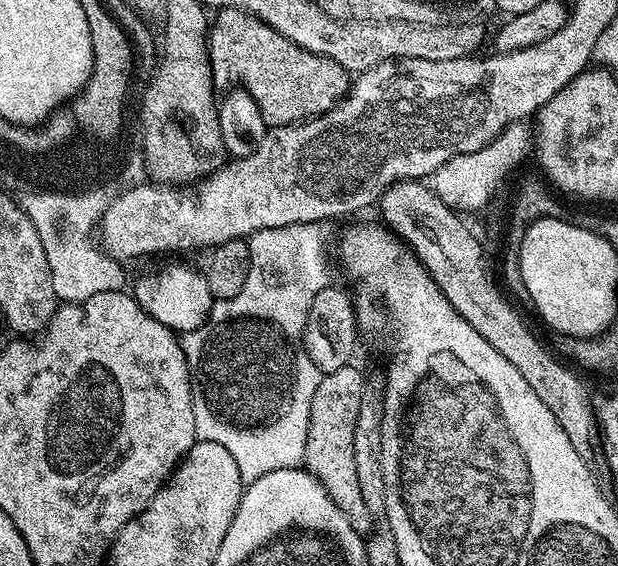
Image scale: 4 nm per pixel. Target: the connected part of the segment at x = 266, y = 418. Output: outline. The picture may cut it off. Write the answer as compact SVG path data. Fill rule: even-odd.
M299 222L295 226L279 226L267 228L250 234L247 241L251 252L251 268L247 272L247 284L235 296L214 301L209 309L209 318L197 330L190 330L181 338L181 347L189 365L189 379L193 385L193 407L195 408L195 432L198 439L205 442L223 444L227 452L235 459L239 467L242 483L248 484L259 480L259 476L267 476L267 472L282 470L288 466L300 467L305 460L307 446L307 424L311 416L311 400L315 396L315 388L319 388L323 371L317 367L315 360L305 350L305 313L311 308L311 300L323 289L330 285L329 254L325 245L329 242L326 227L320 222Z

